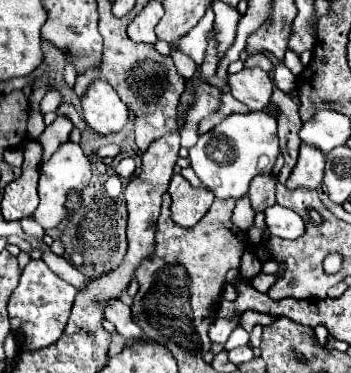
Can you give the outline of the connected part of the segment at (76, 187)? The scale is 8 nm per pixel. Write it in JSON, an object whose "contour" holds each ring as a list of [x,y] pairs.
{"contour":[[[63,143],[47,163],[41,165],[39,169],[39,207],[31,215],[45,231],[57,227],[65,217],[69,217],[69,211],[65,207],[67,203],[67,193],[69,191],[83,191],[89,185],[91,179],[91,163],[89,157],[81,151],[77,143]]]}

